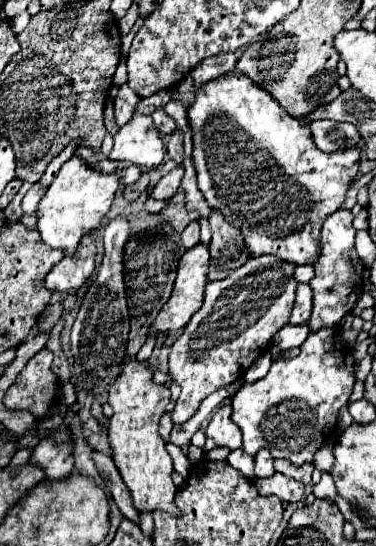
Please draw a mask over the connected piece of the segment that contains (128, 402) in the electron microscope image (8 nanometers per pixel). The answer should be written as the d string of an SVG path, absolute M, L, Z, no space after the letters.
M128 360L122 364L122 374L110 388L110 406L114 414L110 418L108 442L112 450L112 460L130 490L136 510L142 512L168 512L178 518L180 510L174 504L176 486L170 478L172 458L166 452L166 444L158 434L158 420L164 414L164 406L170 402L170 390L162 384L152 382L152 372L146 364L138 360Z

